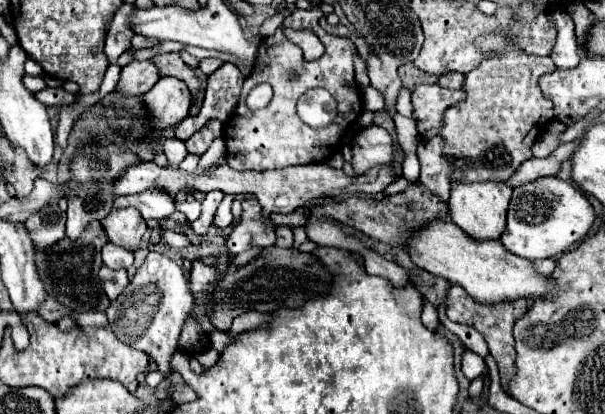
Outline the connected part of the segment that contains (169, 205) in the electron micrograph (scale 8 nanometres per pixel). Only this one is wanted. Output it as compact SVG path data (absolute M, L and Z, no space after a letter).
M146 190L144 194L136 194L136 196L124 196L124 198L116 198L114 208L136 208L140 210L144 220L152 220L152 218L168 218L174 212L174 200L168 198L168 194L164 194L164 190L156 192L156 190Z

